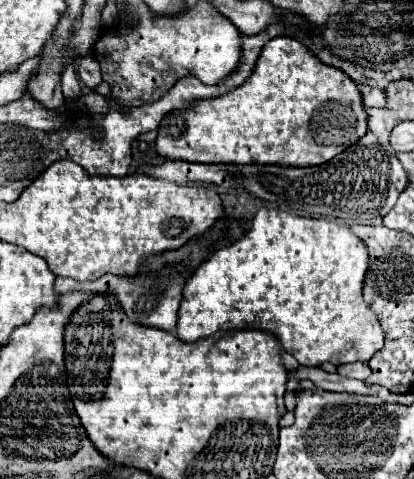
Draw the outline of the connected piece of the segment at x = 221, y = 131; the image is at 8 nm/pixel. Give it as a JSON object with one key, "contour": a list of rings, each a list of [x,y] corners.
{"contour":[[[274,37],[264,45],[254,71],[244,85],[216,99],[200,99],[190,109],[168,113],[158,127],[156,151],[166,159],[190,163],[312,167],[340,155],[364,137],[366,131],[366,111],[362,107],[358,85],[340,69],[320,65],[320,61],[308,53],[308,47],[294,37]]]}

